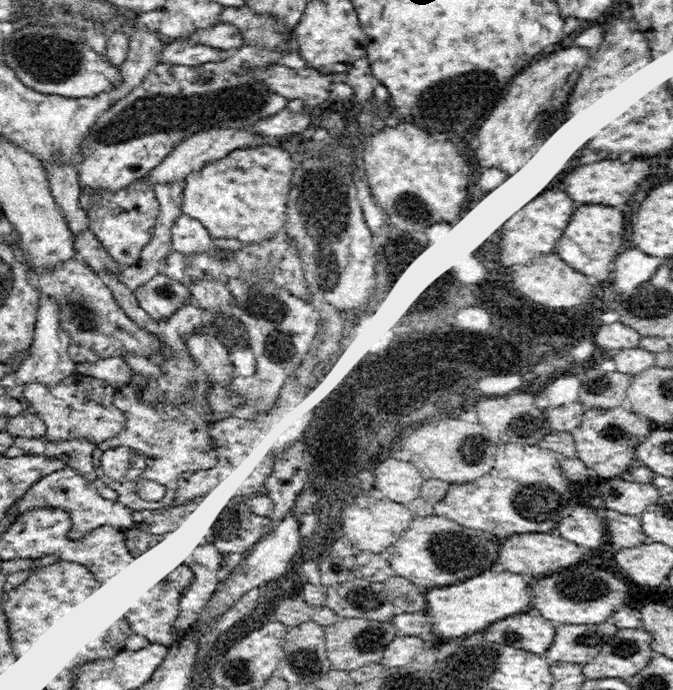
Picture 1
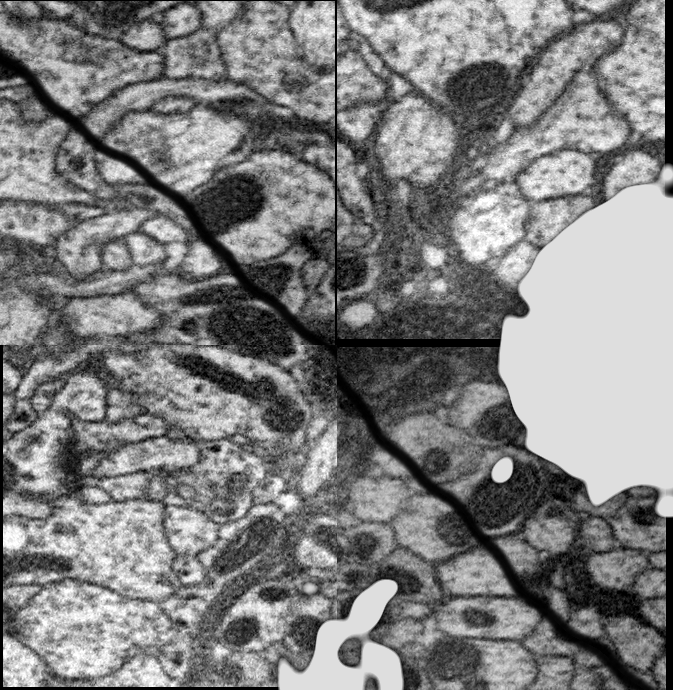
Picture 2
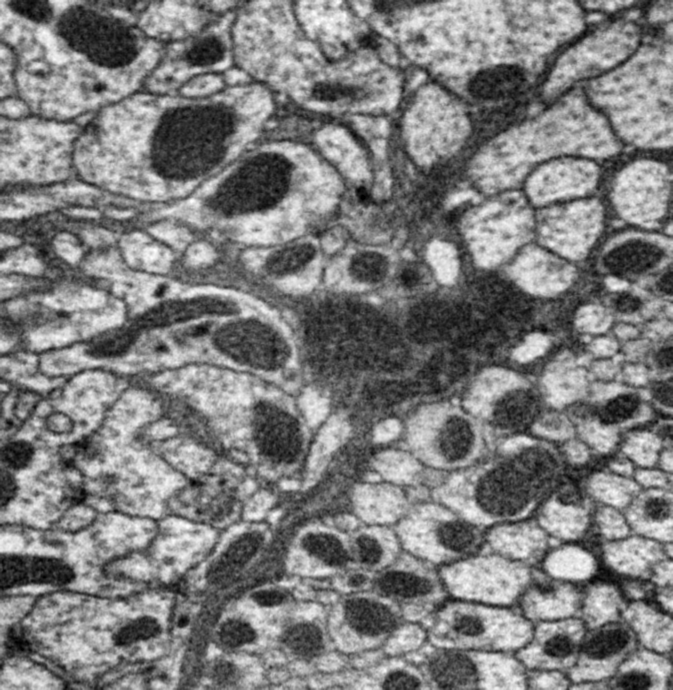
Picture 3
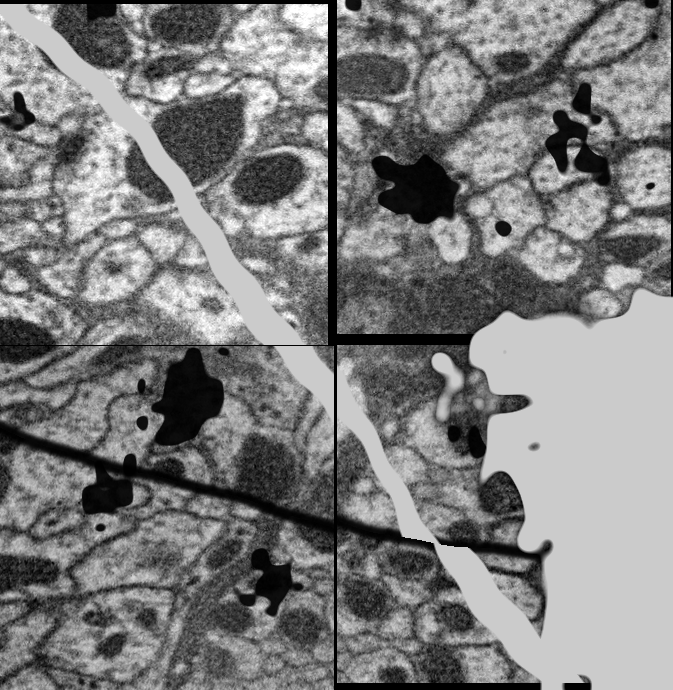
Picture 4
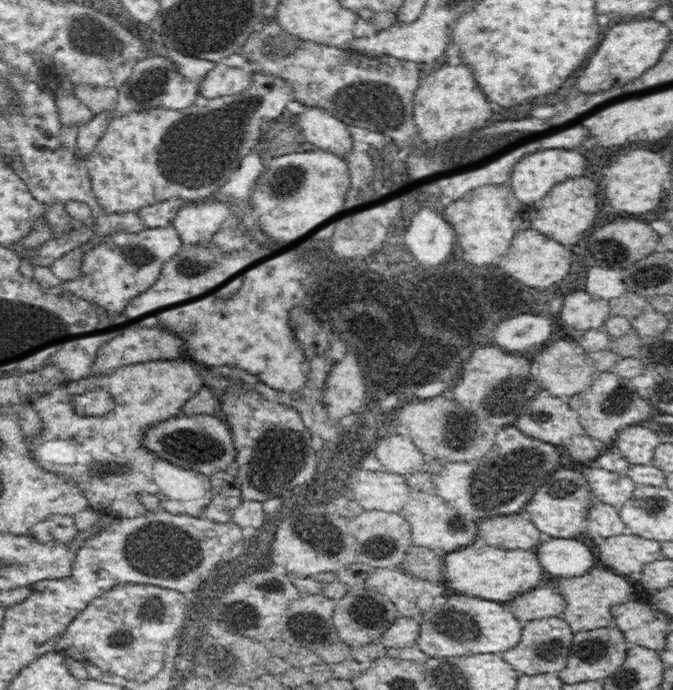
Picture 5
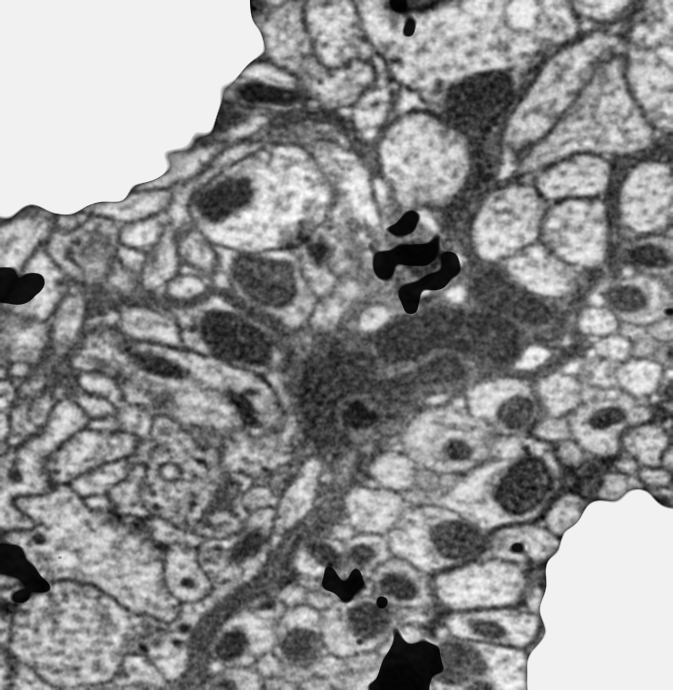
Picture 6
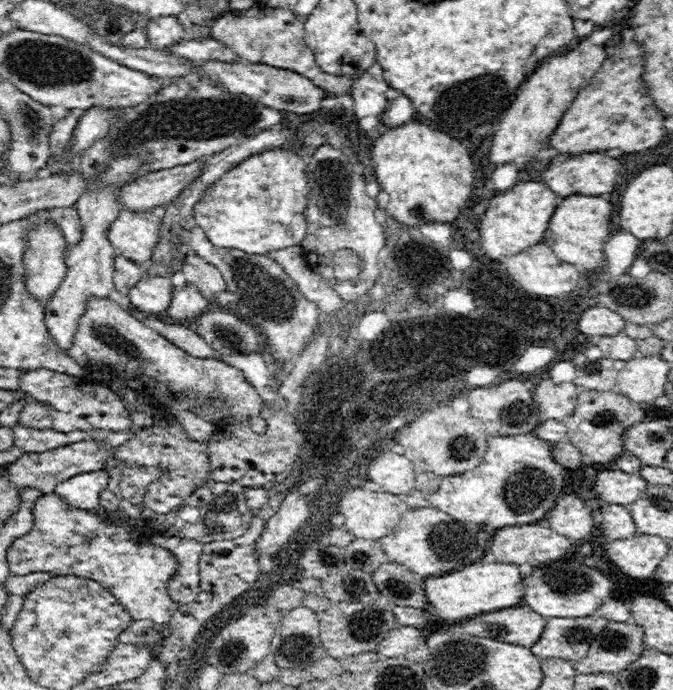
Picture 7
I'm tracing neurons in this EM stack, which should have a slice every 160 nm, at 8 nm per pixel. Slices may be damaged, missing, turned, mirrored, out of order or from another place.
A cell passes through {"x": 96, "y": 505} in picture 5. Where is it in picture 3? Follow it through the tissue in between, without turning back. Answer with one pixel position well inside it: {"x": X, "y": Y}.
{"x": 115, "y": 464}

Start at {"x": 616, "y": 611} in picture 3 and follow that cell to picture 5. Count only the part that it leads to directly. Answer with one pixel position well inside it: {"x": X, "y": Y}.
{"x": 591, "y": 598}

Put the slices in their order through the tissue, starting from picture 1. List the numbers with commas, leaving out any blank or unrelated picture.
1, 7, 6, 2, 3, 4, 5

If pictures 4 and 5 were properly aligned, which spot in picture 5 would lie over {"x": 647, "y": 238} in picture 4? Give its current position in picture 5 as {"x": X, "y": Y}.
{"x": 635, "y": 243}

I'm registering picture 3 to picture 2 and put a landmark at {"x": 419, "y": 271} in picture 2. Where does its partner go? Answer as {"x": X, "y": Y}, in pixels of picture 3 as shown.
{"x": 433, "y": 272}

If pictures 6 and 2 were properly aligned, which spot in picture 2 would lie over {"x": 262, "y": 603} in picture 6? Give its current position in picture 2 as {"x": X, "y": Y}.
{"x": 269, "y": 594}

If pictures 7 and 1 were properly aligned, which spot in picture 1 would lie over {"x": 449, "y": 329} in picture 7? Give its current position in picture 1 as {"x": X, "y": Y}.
{"x": 457, "y": 338}

